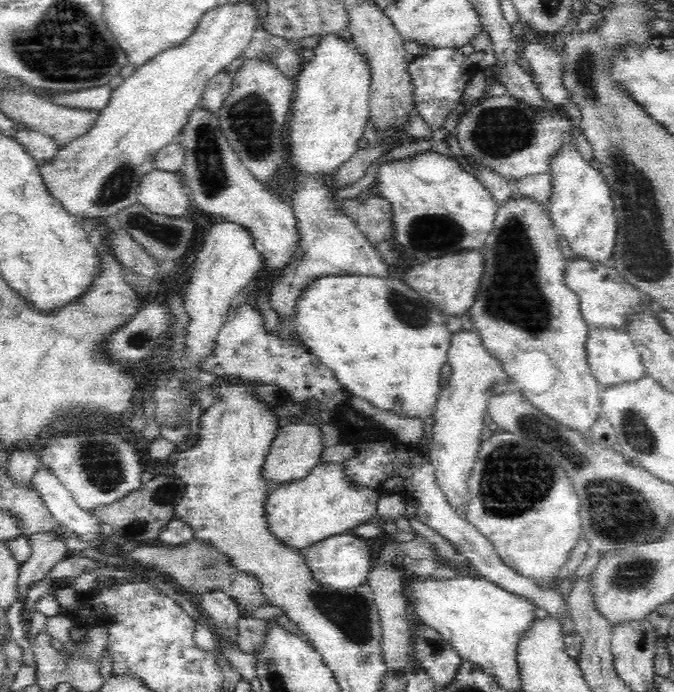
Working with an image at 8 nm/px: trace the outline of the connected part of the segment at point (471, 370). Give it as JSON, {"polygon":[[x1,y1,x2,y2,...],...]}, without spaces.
{"polygon":[[472,330,453,333,447,357,452,374,435,406,432,447,427,456,434,465,437,481,448,499,448,504,463,520,467,520,467,508,472,502,469,478,482,442,480,432,485,426,484,414,487,412,489,398,506,391,504,386,507,377,500,368,500,361,482,348,480,339]]}

